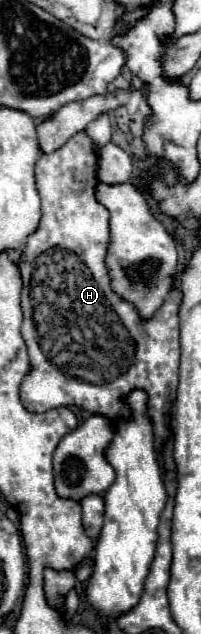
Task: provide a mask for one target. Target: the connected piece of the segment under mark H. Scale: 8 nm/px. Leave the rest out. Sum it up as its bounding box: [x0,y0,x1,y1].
[20,133,182,445]

